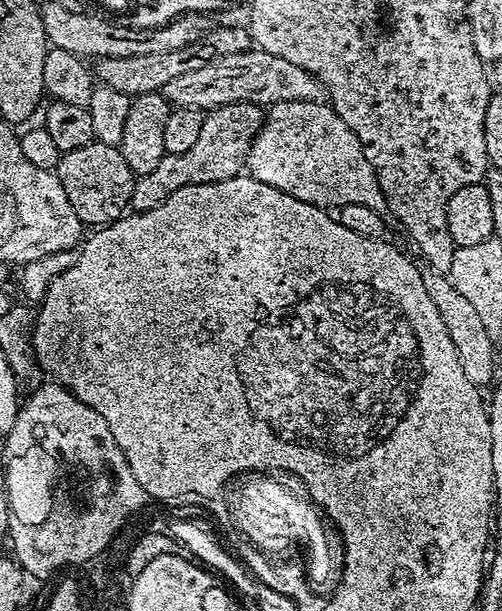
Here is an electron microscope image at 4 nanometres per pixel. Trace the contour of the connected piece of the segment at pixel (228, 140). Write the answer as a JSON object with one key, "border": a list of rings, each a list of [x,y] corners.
{"border":[[[251,102],[228,104],[228,114],[223,114],[226,112],[220,108],[209,109],[203,115],[205,118],[200,126],[197,125],[192,144],[187,150],[166,152],[152,172],[137,179],[134,186],[137,195],[152,194],[154,198],[161,198],[193,182],[212,183],[237,177],[242,168],[242,155],[257,125],[256,110],[257,107]]]}

